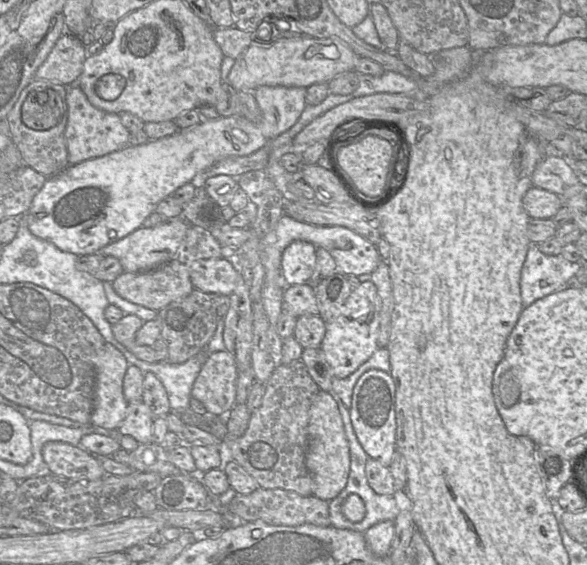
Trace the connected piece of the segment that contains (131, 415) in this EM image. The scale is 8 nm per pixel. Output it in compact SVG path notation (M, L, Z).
M140 401L128 402L126 416L118 426L118 430L124 435L136 439L139 444L152 442L153 417L148 407Z

